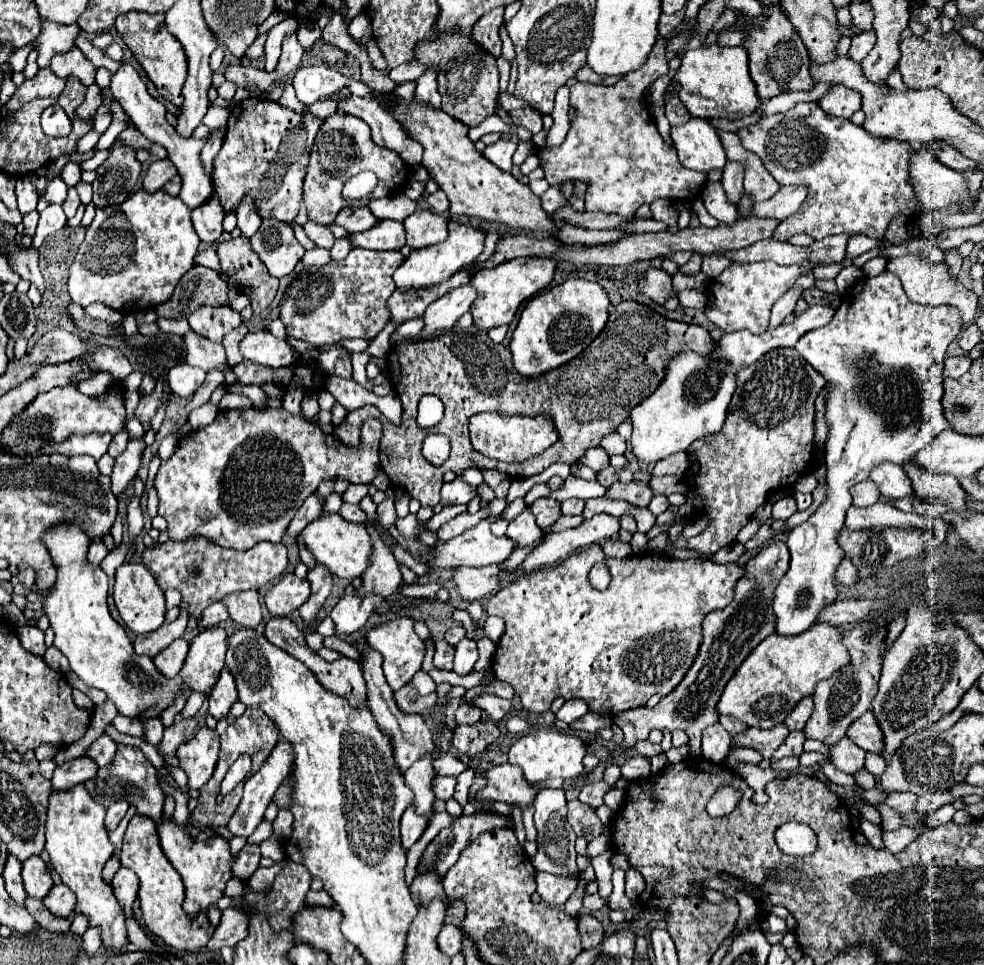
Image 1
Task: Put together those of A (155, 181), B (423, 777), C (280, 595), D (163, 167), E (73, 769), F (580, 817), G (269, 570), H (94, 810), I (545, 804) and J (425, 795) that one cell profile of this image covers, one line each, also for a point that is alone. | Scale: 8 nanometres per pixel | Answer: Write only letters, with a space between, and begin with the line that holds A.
A D
B J
C
E
F
G
H
I

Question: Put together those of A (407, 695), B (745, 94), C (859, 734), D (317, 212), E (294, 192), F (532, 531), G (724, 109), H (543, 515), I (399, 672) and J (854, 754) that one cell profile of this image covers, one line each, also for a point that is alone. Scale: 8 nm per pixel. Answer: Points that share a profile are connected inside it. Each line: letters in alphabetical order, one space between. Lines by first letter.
A
B G
C
D
E
F
H
I
J

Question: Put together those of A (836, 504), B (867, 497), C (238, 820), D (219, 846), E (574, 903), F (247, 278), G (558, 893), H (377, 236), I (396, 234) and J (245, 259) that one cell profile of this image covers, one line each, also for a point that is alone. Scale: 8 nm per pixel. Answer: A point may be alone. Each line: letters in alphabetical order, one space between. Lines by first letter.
A
B
C
D
E
F J
G
H I

